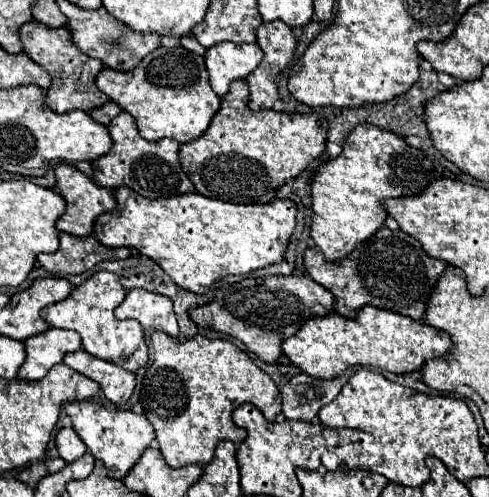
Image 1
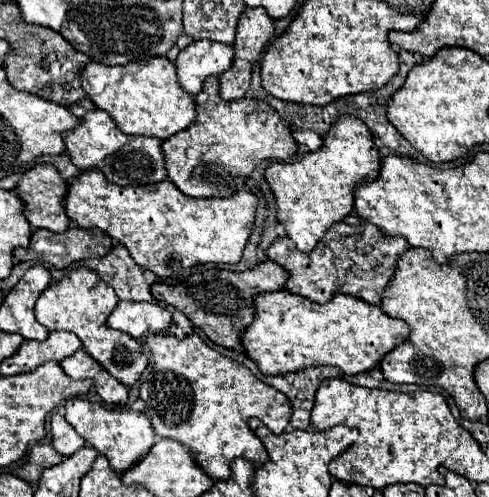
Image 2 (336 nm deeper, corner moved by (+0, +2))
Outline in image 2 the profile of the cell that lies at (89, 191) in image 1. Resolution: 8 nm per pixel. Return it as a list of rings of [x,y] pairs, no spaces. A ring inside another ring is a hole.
[[[37,164],[25,174],[23,184],[17,186],[17,194],[27,204],[25,218],[33,228],[47,228],[51,232],[69,230],[63,206],[67,188],[69,184],[53,164]]]

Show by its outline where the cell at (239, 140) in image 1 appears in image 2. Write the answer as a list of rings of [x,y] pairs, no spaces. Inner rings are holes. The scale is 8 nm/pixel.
[[[209,76],[209,80],[205,80],[205,88],[195,96],[195,104],[197,104],[195,122],[163,142],[167,176],[183,194],[189,194],[193,198],[229,198],[245,186],[245,180],[261,162],[289,160],[297,152],[297,142],[293,140],[291,126],[285,124],[285,120],[281,120],[277,112],[269,108],[269,104],[253,98],[225,102],[221,98],[217,76]]]

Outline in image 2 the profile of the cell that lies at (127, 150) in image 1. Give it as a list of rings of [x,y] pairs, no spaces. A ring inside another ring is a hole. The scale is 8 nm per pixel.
[[[91,110],[85,118],[81,118],[81,124],[65,132],[67,152],[73,160],[73,164],[81,170],[97,168],[101,170],[113,184],[119,186],[137,186],[137,184],[157,184],[167,180],[165,170],[165,154],[161,148],[159,138],[147,138],[147,136],[127,136],[123,134],[115,120],[103,112],[103,110]]]

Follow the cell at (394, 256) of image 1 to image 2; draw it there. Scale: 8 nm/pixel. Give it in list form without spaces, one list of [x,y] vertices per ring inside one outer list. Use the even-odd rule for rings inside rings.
[[[337,222],[331,226],[331,230],[319,240],[313,252],[303,254],[295,248],[295,244],[285,238],[275,240],[267,254],[273,262],[283,266],[289,272],[289,282],[285,288],[293,294],[305,296],[317,304],[325,304],[339,292],[353,294],[357,298],[369,300],[369,304],[381,306],[383,292],[389,286],[389,282],[395,278],[397,260],[403,252],[409,250],[409,244],[403,236],[387,236],[377,226],[365,222],[361,226],[349,226],[345,222]]]

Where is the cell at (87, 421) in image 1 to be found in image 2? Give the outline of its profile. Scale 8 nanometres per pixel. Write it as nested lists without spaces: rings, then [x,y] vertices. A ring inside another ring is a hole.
[[[83,398],[67,400],[65,410],[67,410],[65,418],[75,428],[75,432],[79,432],[87,440],[87,444],[91,444],[99,454],[103,454],[117,474],[123,474],[133,464],[137,464],[155,444],[155,432],[151,420],[143,412],[111,410]]]

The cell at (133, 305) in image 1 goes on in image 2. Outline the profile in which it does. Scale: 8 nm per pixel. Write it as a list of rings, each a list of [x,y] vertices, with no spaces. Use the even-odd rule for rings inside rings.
[[[121,300],[117,308],[107,318],[109,328],[127,332],[133,338],[141,338],[143,334],[167,332],[173,318],[171,312],[155,302],[129,302]]]

